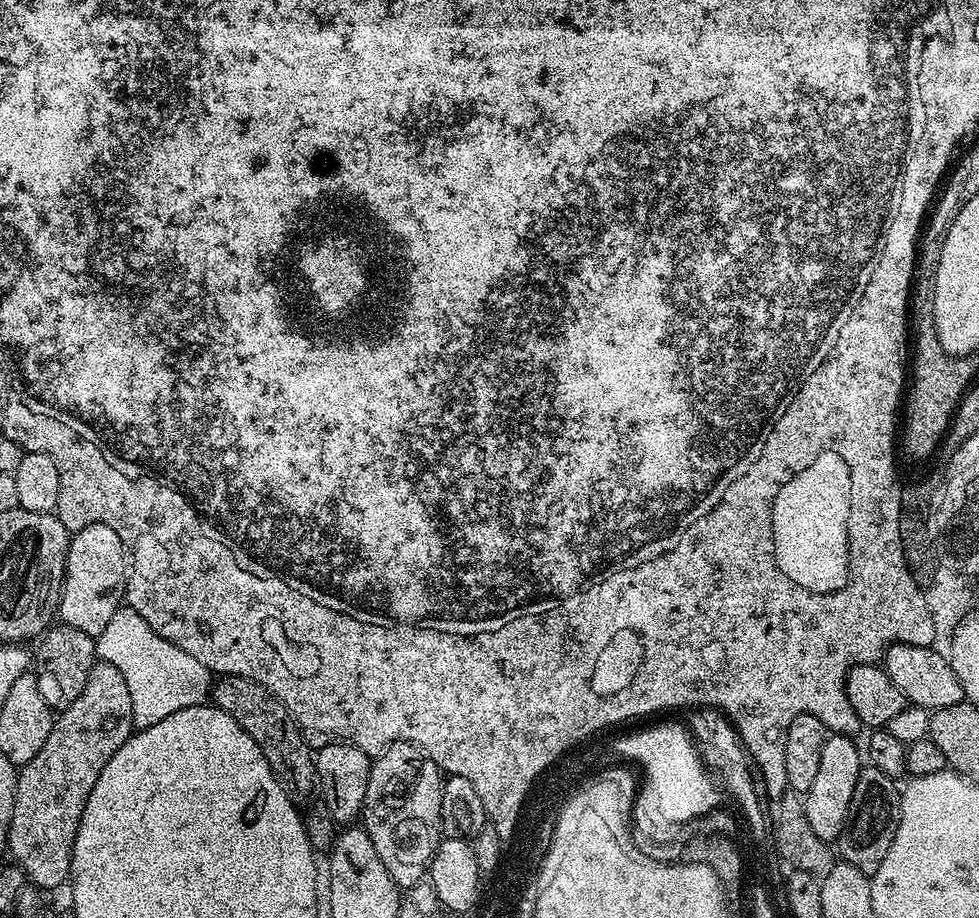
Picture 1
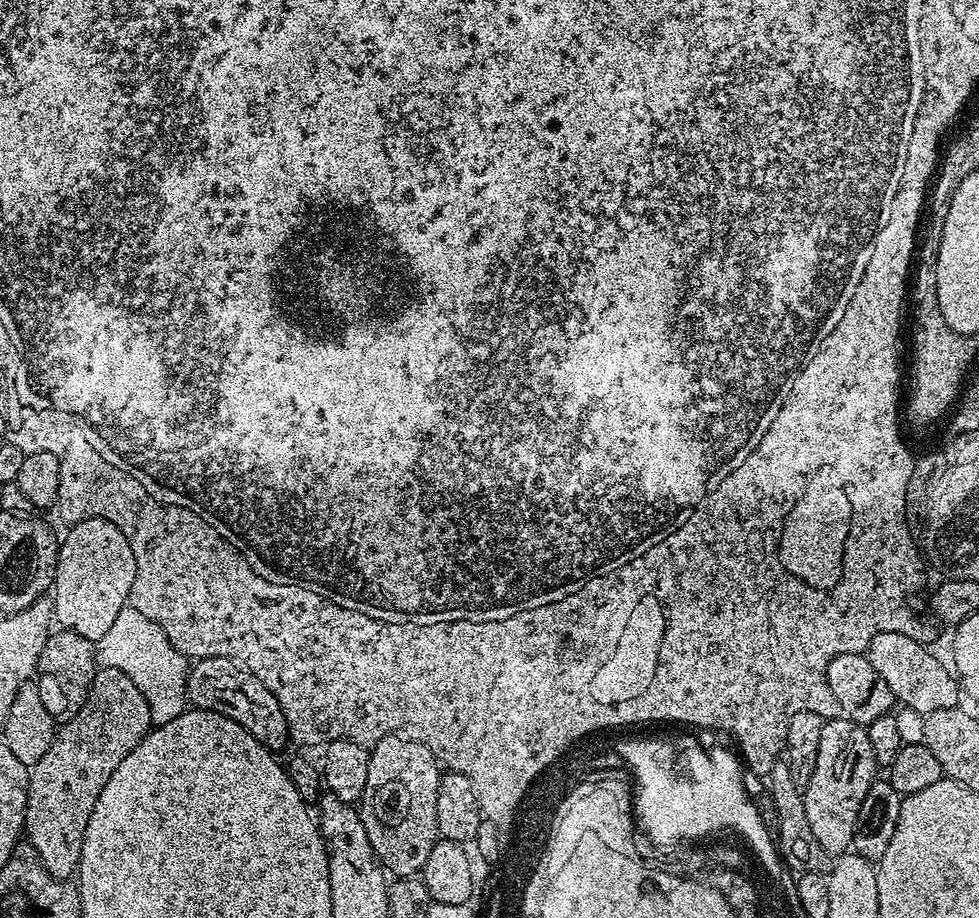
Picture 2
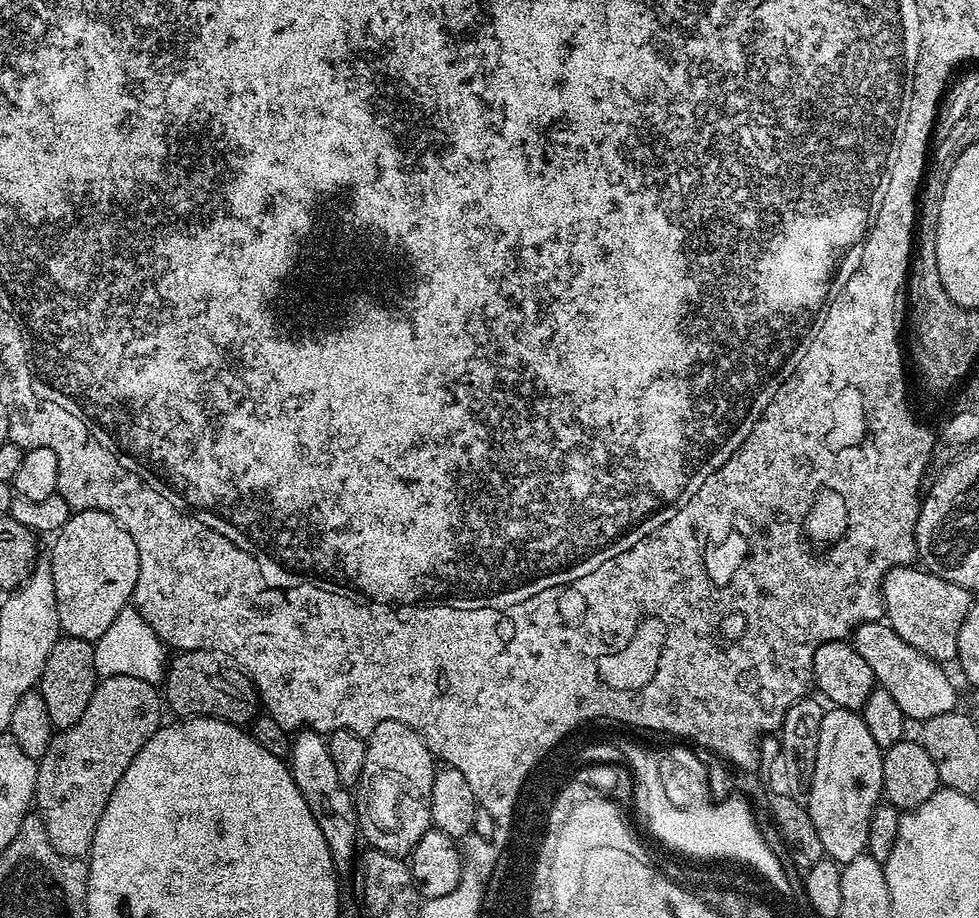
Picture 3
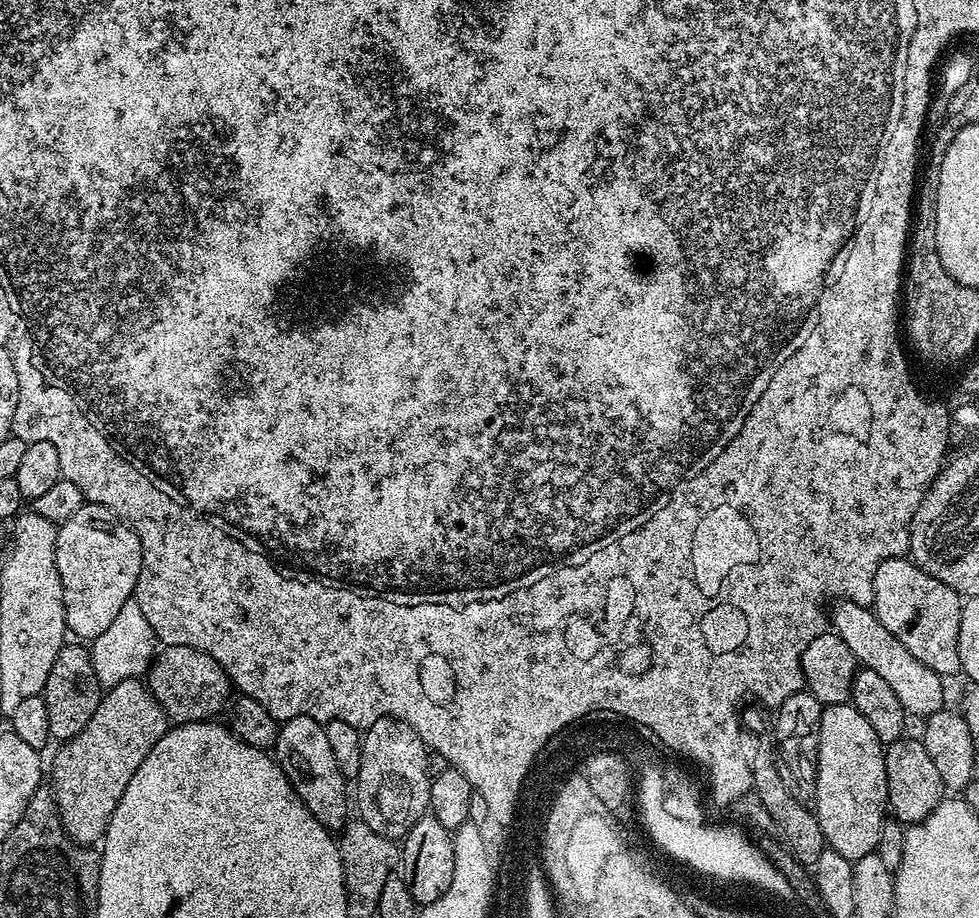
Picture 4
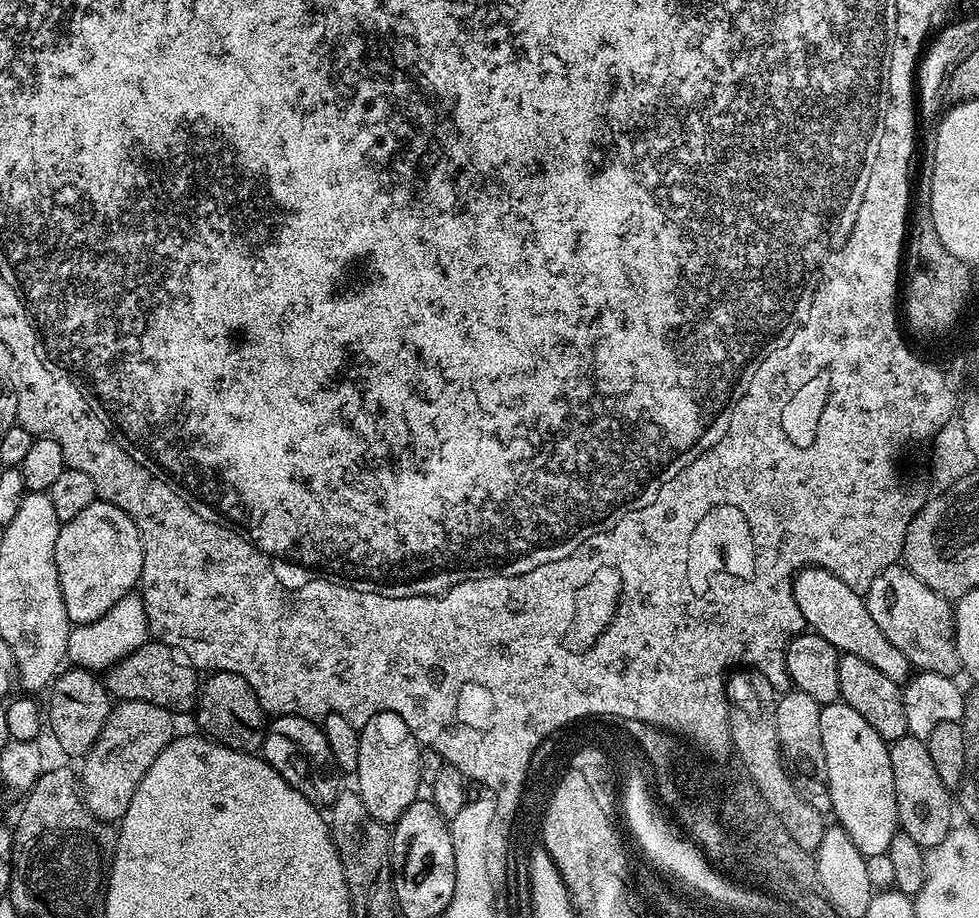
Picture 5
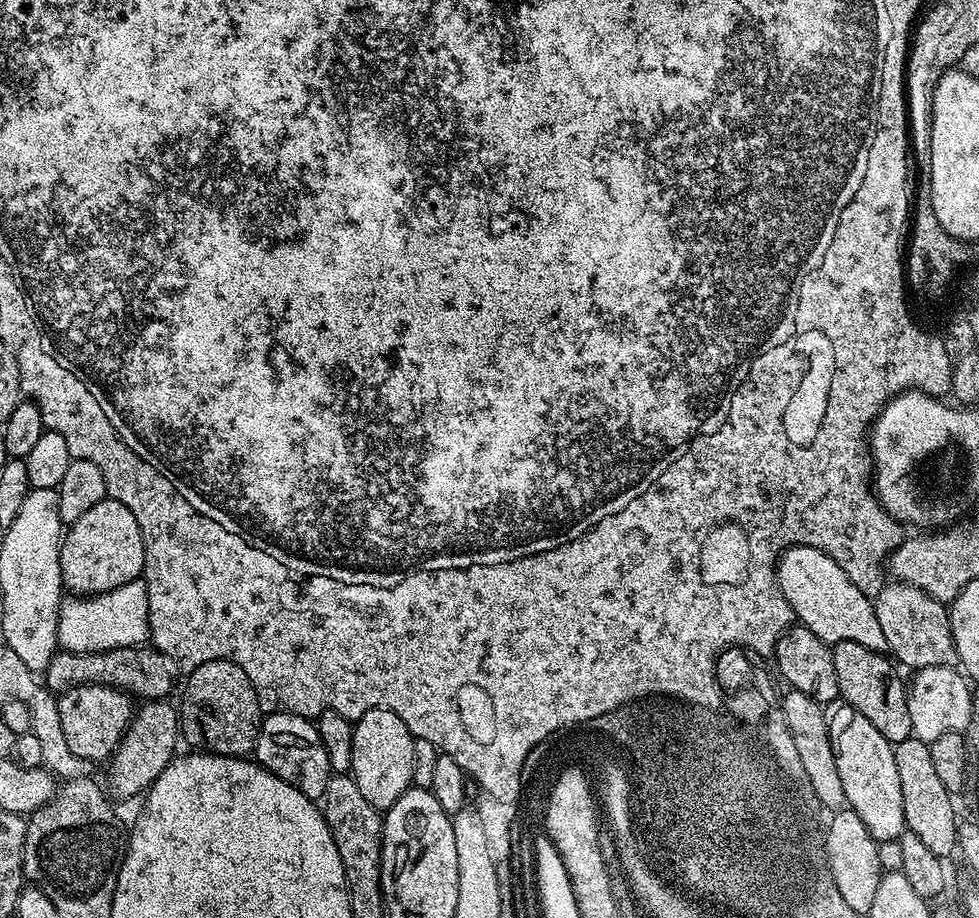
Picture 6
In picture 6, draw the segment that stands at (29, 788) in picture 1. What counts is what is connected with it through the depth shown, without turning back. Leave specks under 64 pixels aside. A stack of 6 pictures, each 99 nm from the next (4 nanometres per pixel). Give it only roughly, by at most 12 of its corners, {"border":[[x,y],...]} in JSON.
{"border":[[141,703],[112,753],[113,797],[139,797],[177,755],[177,709]]}

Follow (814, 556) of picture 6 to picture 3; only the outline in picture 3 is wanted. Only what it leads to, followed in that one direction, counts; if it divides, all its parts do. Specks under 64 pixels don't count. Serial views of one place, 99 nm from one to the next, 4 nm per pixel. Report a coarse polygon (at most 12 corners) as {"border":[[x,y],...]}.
{"border":[[886,622],[850,643],[909,721],[957,711],[943,663]]}

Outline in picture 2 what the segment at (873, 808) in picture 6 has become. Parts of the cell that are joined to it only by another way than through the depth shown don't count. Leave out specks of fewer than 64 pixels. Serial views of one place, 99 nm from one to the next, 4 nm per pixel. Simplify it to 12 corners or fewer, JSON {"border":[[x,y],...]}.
{"border":[[825,723],[802,795],[810,831],[851,849],[878,765],[865,725]]}

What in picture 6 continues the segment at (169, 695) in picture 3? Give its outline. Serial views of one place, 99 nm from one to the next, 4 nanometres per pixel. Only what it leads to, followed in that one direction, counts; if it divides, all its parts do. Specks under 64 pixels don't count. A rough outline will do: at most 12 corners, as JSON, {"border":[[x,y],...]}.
{"border":[[151,646],[57,651],[53,694],[106,684],[141,701],[167,697],[173,661]]}

